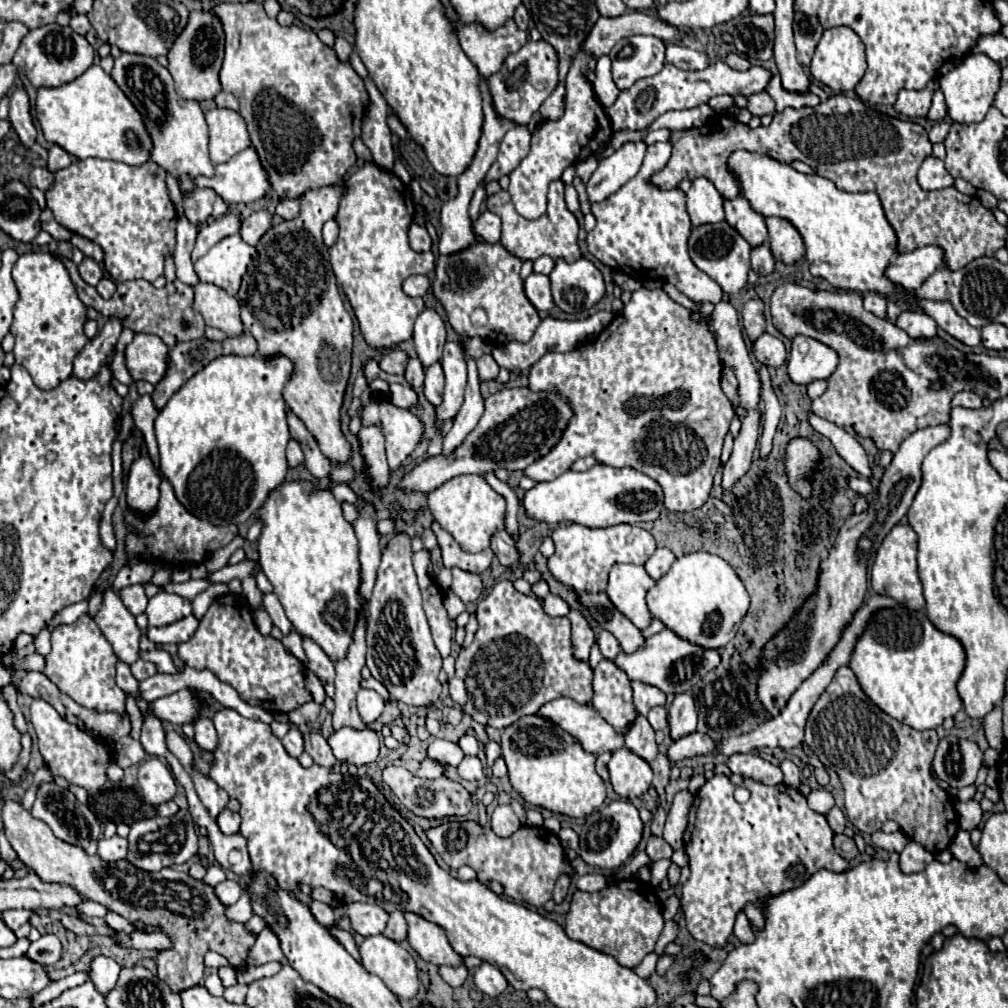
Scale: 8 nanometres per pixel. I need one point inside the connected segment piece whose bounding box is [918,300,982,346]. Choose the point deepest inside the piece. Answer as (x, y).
(942, 312)

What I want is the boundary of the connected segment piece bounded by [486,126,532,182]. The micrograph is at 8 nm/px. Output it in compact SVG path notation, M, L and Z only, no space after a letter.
M514 126L512 130L508 130L508 134L504 136L504 140L500 144L498 158L486 174L486 182L498 180L500 176L510 174L528 156L530 136L532 134L530 134L528 126Z

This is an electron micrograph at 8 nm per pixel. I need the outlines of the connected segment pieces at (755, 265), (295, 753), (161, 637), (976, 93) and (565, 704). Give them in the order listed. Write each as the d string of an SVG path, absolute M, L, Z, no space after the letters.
M764 242L764 244L756 246L756 248L752 248L752 258L750 258L750 262L752 262L752 270L754 270L756 274L770 274L770 272L774 272L776 260L774 260L774 256L772 256L770 244Z
M292 726L292 730L282 738L282 744L286 748L286 752L292 756L292 758L298 758L304 750L304 740L302 740L302 734L296 726Z
M188 616L184 620L178 620L170 626L162 626L162 628L148 628L146 634L152 642L172 642L172 644L182 644L188 642L188 638L192 638L192 634L196 632L196 626L200 622L196 620L196 616Z
M970 54L968 58L962 60L960 66L956 66L954 70L950 70L940 78L940 92L946 98L948 116L954 122L966 122L966 124L984 120L988 108L994 102L998 86L1000 86L1000 66L986 54Z
M556 698L540 706L538 714L572 734L572 738L576 738L586 752L602 754L624 746L624 736L616 734L614 728L598 716L592 704L580 706L570 698Z

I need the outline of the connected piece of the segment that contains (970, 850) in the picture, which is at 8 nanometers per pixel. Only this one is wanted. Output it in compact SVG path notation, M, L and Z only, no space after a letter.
M958 830L956 838L952 840L952 844L950 844L948 850L952 852L952 856L954 856L956 860L964 862L964 864L966 864L968 868L972 868L972 870L976 870L976 868L982 866L982 858L980 858L978 850L970 844L970 834L968 834L966 830Z

